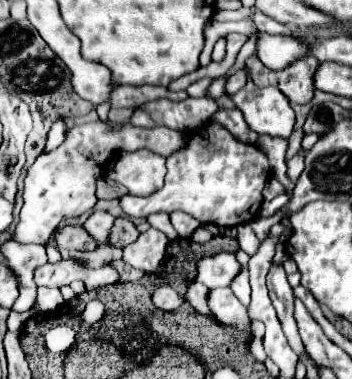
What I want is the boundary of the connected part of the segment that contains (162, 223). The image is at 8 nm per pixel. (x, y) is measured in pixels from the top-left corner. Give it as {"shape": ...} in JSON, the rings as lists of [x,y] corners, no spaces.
{"shape":[[[159,212],[159,214],[151,214],[151,216],[147,218],[147,222],[151,224],[153,228],[157,228],[157,230],[165,232],[165,234],[169,236],[169,240],[177,238],[177,234],[173,232],[173,226],[169,224],[169,216],[167,216],[165,212]]]}

